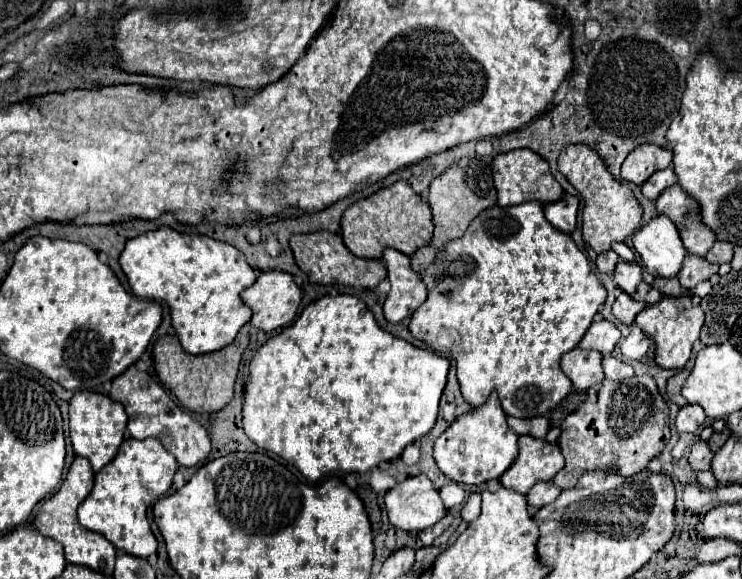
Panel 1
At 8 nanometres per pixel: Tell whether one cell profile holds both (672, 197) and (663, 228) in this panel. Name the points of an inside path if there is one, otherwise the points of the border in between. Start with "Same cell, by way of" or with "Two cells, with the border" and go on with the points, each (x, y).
Two cells, with the border (657, 215), (667, 216), (675, 224), (675, 227), (678, 229), (679, 235), (682, 237), (683, 247), (686, 248), (688, 254)

